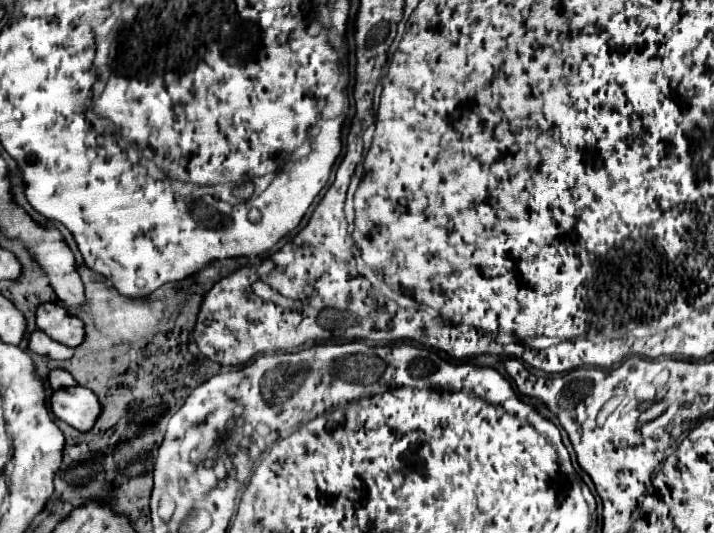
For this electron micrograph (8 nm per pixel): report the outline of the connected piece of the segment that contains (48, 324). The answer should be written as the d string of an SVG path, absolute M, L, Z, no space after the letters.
M47 303L37 309L37 327L71 349L85 341L85 323L57 303Z

